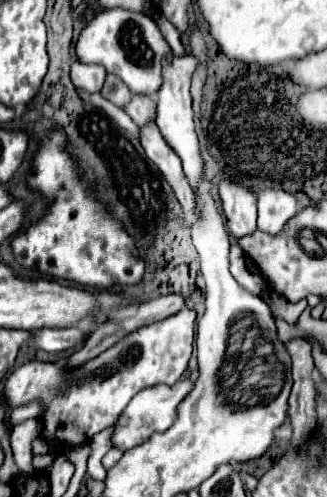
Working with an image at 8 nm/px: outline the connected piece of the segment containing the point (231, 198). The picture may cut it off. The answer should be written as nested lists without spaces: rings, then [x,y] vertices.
[[[222,179],[220,201],[228,219],[228,231],[234,237],[256,231],[256,195],[246,185],[238,185],[232,179]]]

